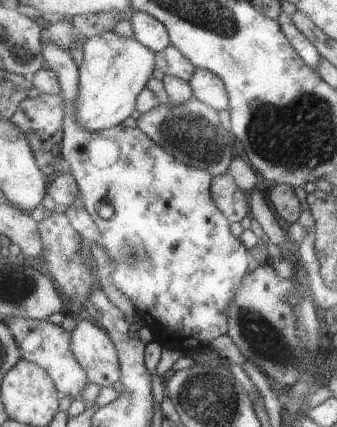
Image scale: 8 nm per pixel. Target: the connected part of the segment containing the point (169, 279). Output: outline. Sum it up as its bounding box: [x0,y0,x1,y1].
[42,34,253,355]

